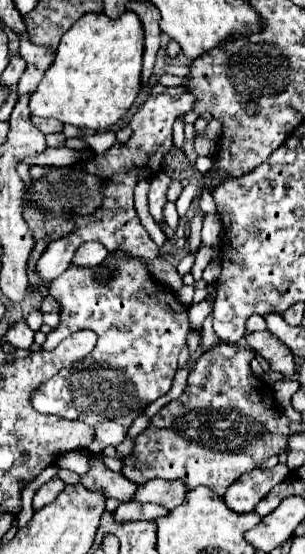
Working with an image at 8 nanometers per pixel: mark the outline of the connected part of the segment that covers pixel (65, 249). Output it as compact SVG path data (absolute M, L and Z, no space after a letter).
M189 92L181 94L179 98L173 98L169 94L151 96L141 106L141 110L131 118L133 136L129 138L127 144L115 142L105 154L101 154L101 156L95 154L81 164L85 172L97 174L99 178L107 180L103 208L97 214L93 214L93 218L73 218L75 232L71 232L65 238L55 240L55 242L49 242L47 250L41 254L41 258L35 264L35 272L39 276L39 282L37 282L37 286L31 286L33 290L37 290L39 286L47 288L53 282L53 278L59 278L69 268L75 250L87 240L101 242L107 248L107 252L127 250L127 252L141 256L141 258L147 258L147 260L159 256L159 248L149 238L147 230L139 222L139 216L133 208L133 188L135 188L135 182L139 178L151 176L157 170L161 170L161 160L173 146L173 122L177 120L179 114L187 114L191 110L193 110L193 94L189 94Z

